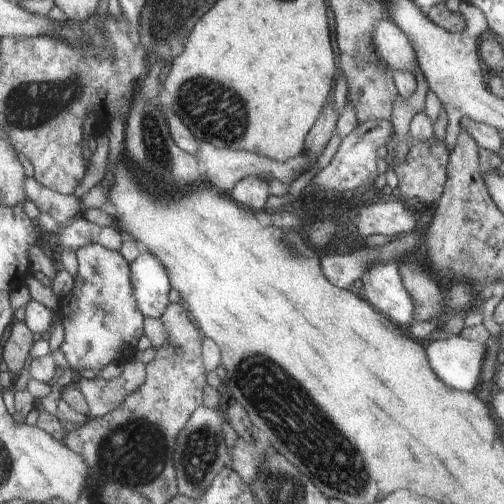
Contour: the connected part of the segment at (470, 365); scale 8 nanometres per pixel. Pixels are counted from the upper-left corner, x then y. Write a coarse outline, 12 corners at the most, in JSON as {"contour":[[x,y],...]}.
{"contour":[[451,336],[427,342],[439,380],[471,392],[485,348]]}

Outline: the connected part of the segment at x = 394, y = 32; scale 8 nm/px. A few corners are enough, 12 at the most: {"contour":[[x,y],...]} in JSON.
{"contour":[[391,20],[377,22],[373,40],[389,70],[417,76],[409,36]]}

